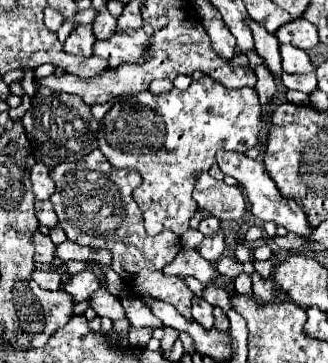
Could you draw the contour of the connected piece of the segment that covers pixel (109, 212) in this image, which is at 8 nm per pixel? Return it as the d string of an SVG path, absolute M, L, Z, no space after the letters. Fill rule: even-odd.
M96 149L82 161L52 167L52 179L56 183L56 193L50 201L60 219L58 225L66 231L68 239L92 249L108 249L112 253L110 267L136 295L166 301L174 305L180 315L192 321L190 301L194 295L186 281L162 273L164 265L168 265L182 249L182 241L172 231L164 231L156 237L146 235L142 213L132 199L132 191L142 183L138 171L112 167Z

